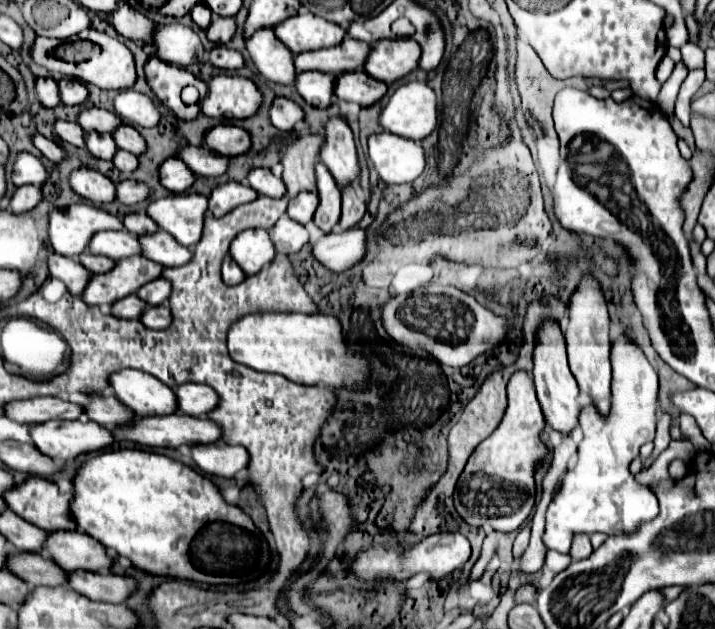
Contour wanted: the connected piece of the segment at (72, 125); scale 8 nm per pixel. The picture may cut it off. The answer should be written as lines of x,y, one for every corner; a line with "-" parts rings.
57,120
55,122
55,134
73,146
83,146
83,128
79,128
77,122
67,122
67,120

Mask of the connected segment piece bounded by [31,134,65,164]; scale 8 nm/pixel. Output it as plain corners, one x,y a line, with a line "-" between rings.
33,134
33,136
31,136
31,142
33,142
33,146
35,146
47,160
51,160
51,162
55,162
55,164
65,158
65,152
61,150
61,146
57,146
55,142
47,140
47,138
41,136
41,134

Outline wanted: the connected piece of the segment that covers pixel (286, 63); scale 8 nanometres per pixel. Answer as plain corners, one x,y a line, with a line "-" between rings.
259,28
245,40
245,48
265,80
275,84
293,84
293,54
281,40
277,40
271,28

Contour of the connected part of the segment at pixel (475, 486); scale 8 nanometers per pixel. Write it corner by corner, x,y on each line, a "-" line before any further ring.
515,372
507,386
507,408
495,432
485,438
471,454
453,494
457,514
473,528
513,532
529,516
535,504
535,462
547,454
539,440
545,428
545,418
535,396
531,374

